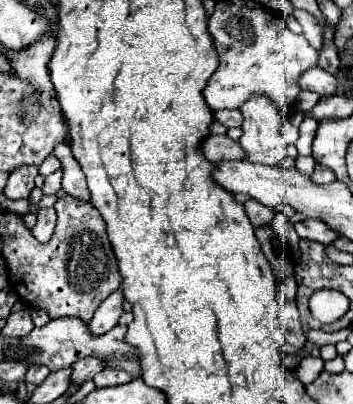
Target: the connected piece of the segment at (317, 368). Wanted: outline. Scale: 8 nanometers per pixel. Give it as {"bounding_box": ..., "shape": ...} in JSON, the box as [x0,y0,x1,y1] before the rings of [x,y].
{"bounding_box":[296,357,324,385],"shape":[[[304,357],[304,359],[300,361],[300,367],[296,369],[296,375],[300,377],[300,381],[302,381],[304,385],[308,385],[308,383],[312,383],[312,381],[320,375],[322,369],[324,369],[324,361],[322,361],[322,359]]]}

